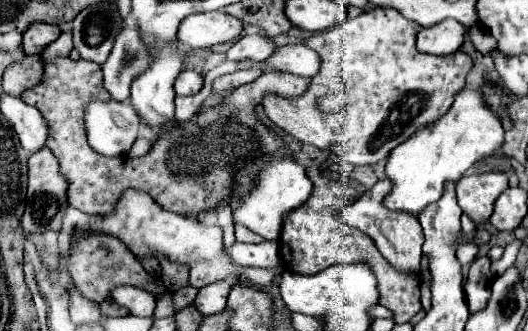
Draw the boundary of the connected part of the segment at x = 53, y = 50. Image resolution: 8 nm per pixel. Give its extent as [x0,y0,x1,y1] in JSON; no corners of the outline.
[39,24,73,62]

